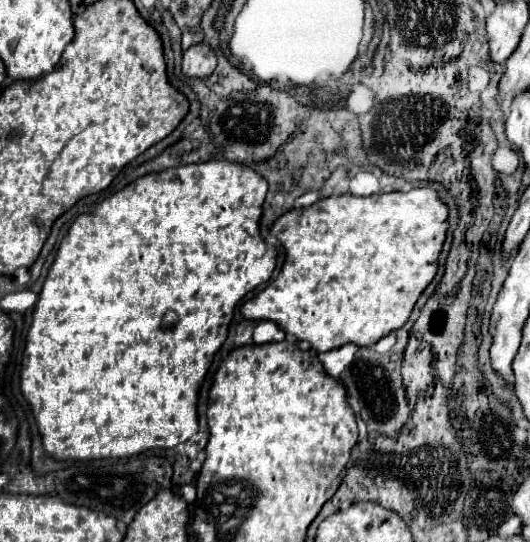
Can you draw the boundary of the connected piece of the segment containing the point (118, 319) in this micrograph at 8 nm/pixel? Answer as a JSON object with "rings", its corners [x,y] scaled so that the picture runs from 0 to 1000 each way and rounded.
{"rings":[[[434,297],[362,301],[302,319],[272,323],[185,375],[170,393],[151,397],[128,423],[128,434],[109,456],[106,478],[87,507],[72,559],[64,563],[60,600],[49,618],[45,666],[38,685],[38,718],[49,736],[72,799],[79,806],[83,836],[106,851],[181,851],[181,847],[230,847],[249,843],[279,828],[317,828],[355,814],[374,795],[370,777],[370,732],[381,699],[396,677],[404,651],[415,644],[430,618],[430,600],[442,581],[445,559],[491,522],[502,522],[521,493],[521,463],[506,456],[491,437],[491,397],[506,338],[472,308]]]}

